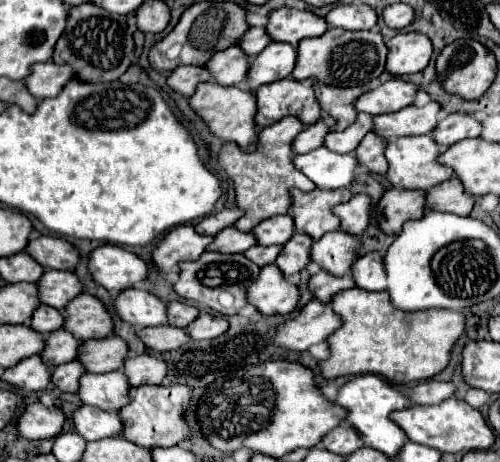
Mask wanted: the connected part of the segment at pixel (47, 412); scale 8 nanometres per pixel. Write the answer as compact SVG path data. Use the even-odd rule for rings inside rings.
M40 402L28 404L16 422L18 436L26 440L42 440L54 438L62 432L64 412L56 406L44 406Z

